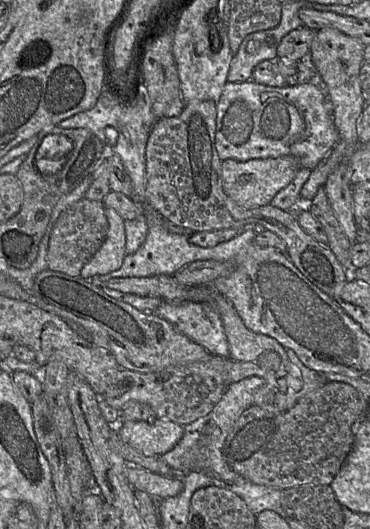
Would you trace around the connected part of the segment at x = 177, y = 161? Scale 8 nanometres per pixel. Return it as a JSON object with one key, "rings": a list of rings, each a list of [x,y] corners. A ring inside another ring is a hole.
{"rings":[[[191,100],[184,105],[178,116],[162,117],[153,124],[145,148],[146,200],[169,223],[192,232],[217,231],[222,229],[260,228],[280,237],[285,244],[283,254],[300,275],[310,284],[336,300],[337,295],[350,279],[329,247],[318,245],[305,234],[291,211],[272,205],[246,209],[237,205],[224,192],[222,184],[222,161],[215,147],[216,105],[213,100]]]}

